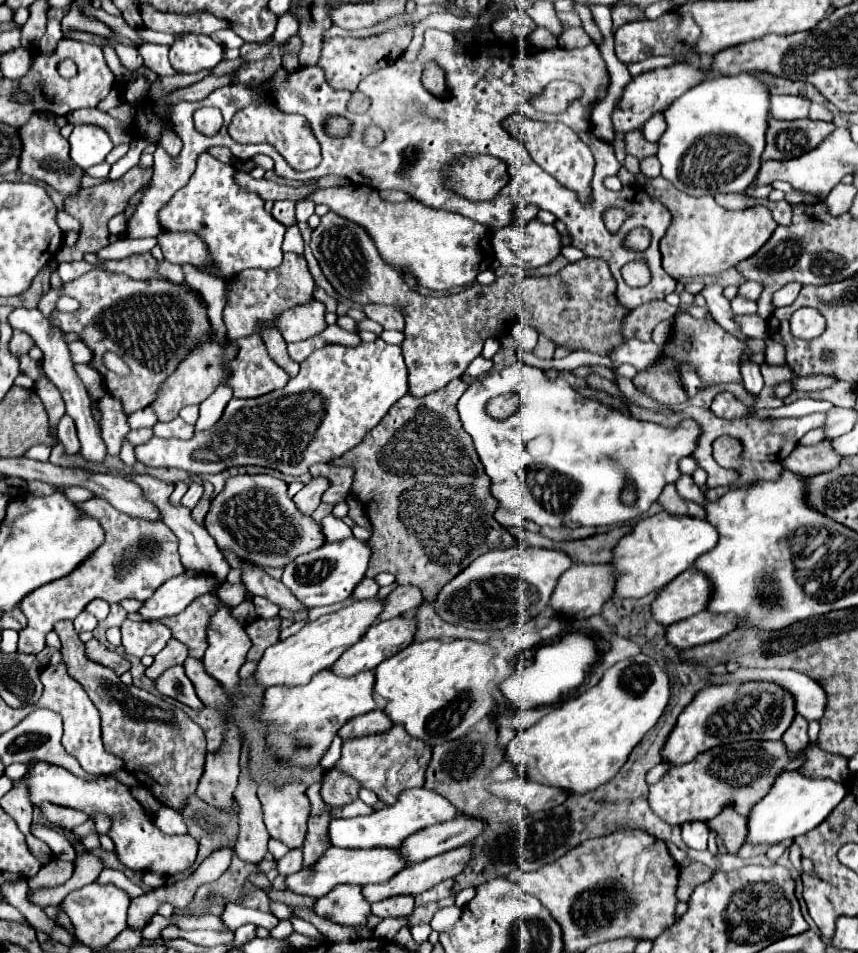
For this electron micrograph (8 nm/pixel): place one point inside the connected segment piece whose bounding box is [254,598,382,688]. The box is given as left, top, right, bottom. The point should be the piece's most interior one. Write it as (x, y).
(292, 662)

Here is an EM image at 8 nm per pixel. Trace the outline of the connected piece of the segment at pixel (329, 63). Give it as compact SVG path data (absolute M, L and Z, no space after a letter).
M404 22L392 30L386 30L378 36L370 36L370 38L352 38L352 36L328 38L322 42L322 56L318 60L318 66L324 70L326 82L332 88L354 90L360 84L360 80L364 80L368 74L372 74L380 64L392 64L400 58L400 54L412 42L414 28L416 28L414 22Z

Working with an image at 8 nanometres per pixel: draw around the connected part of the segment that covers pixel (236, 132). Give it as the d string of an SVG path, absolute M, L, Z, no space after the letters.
M264 94L262 104L250 104L246 108L242 108L238 112L238 116L234 116L232 126L230 126L230 136L240 144L256 144L256 142L272 144L280 152L280 156L298 172L312 170L322 160L320 146L318 146L316 138L312 136L312 130L310 130L306 118L302 118L298 114L282 114L282 112L278 112L272 106L272 102L266 98L266 94Z

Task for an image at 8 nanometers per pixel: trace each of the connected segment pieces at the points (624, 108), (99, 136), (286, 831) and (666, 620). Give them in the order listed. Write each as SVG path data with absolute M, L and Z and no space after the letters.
M672 64L666 68L654 68L648 72L642 72L634 76L628 86L622 92L622 98L616 102L612 110L612 128L614 132L634 132L644 126L644 122L654 116L656 112L664 112L678 96L682 96L690 86L700 84L706 78L704 72L698 70L698 66L684 66L684 64Z
M76 124L68 140L70 140L70 158L82 170L104 162L106 154L114 146L102 128L92 124Z
M298 782L286 784L282 790L262 784L258 788L258 798L262 802L264 822L270 836L284 842L288 848L300 848L310 814L306 788Z
M688 568L680 574L680 578L674 578L664 590L658 592L652 602L652 618L664 626L680 622L704 610L708 596L708 578L700 570Z

